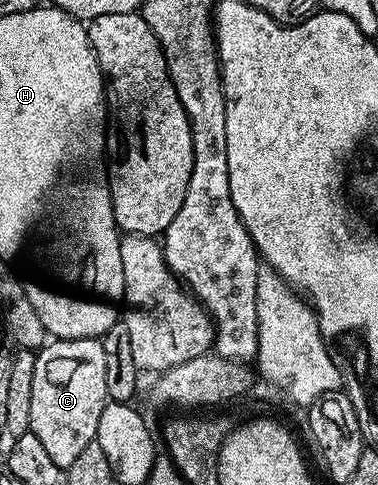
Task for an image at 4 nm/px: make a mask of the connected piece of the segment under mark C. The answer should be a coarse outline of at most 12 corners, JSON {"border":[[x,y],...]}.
{"border":[[50,339],[29,430],[66,469],[109,400],[100,339]]}

